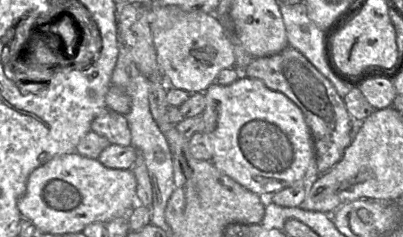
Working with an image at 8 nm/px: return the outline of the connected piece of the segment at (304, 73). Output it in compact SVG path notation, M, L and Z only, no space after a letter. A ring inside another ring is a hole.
M288 45L279 53L255 57L242 75L263 81L269 89L283 93L301 109L312 135L319 175L340 161L354 138L357 123L349 115L344 99L333 84L301 52Z

